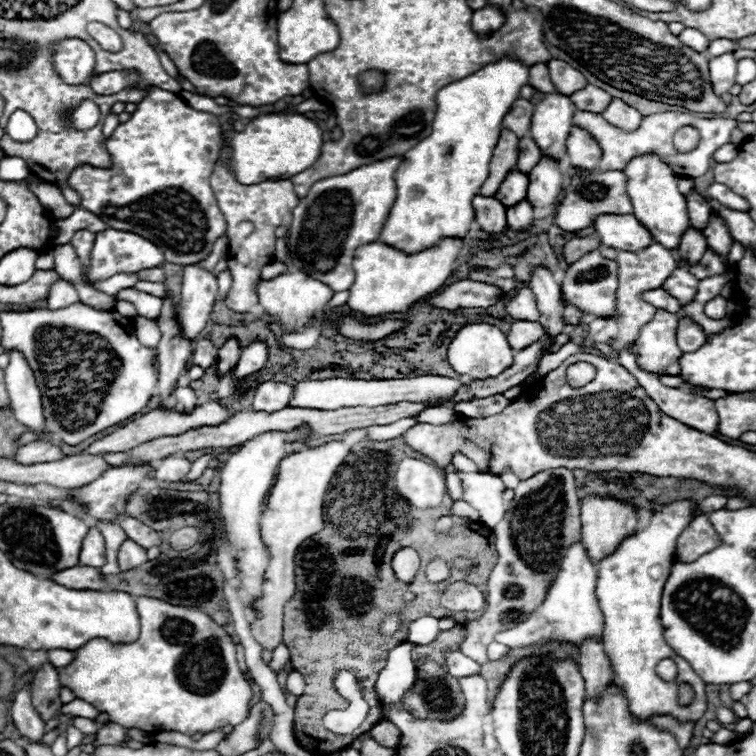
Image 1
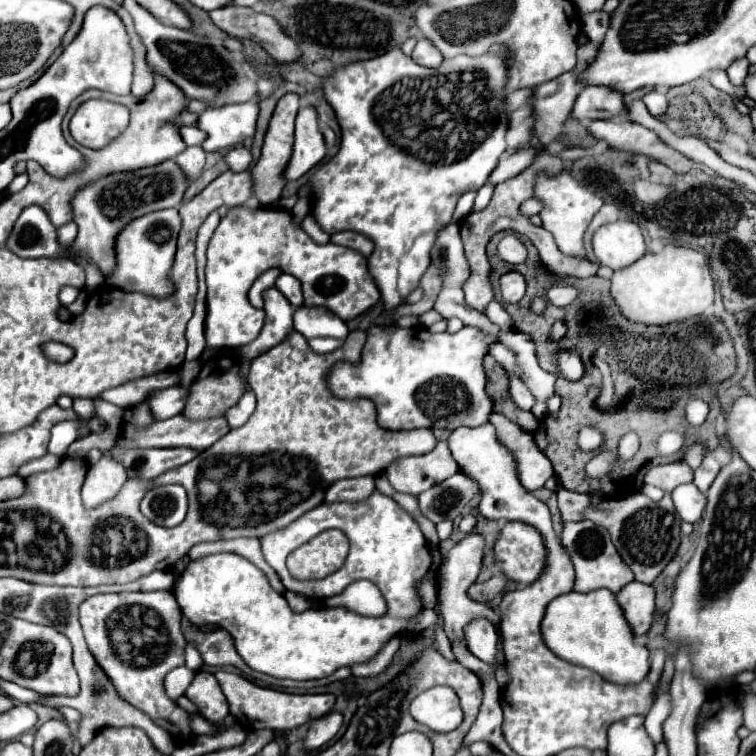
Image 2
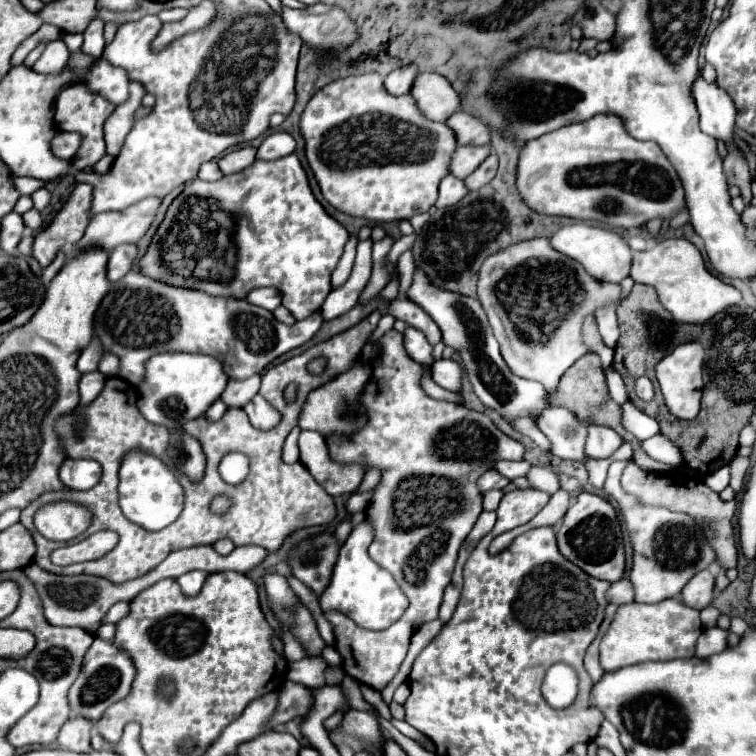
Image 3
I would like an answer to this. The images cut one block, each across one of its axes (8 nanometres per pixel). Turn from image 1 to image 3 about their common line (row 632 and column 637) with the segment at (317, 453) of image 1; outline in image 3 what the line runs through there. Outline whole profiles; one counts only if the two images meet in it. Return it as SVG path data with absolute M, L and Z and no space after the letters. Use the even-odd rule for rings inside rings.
M686 238L662 240L646 252L634 252L630 276L634 278L634 282L654 286L660 302L680 322L702 324L708 322L712 316L716 316L720 310L742 302L742 294L734 286L724 284L720 278L712 276L706 270L702 254Z

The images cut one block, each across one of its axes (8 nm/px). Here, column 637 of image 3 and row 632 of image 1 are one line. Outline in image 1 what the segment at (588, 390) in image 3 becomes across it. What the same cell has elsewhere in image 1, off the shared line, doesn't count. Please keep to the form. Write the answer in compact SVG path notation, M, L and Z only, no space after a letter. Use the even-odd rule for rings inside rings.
M456 626L452 630L440 632L432 644L416 644L412 648L412 658L416 664L416 682L414 686L404 694L404 706L408 712L414 712L416 718L440 718L450 720L450 716L456 716L464 708L464 696L460 690L460 684L456 678L450 676L446 662L444 662L444 650L446 648L460 648L464 636L464 628Z

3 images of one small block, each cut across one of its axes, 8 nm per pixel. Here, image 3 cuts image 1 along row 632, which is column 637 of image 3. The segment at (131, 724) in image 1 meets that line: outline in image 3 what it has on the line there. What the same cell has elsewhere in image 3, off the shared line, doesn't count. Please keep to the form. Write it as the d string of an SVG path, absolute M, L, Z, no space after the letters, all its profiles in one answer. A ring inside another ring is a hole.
M596 114L590 120L568 124L554 132L548 132L536 140L526 142L520 148L518 170L516 170L516 188L524 204L544 216L566 216L576 220L596 220L614 228L636 228L654 218L670 220L678 212L686 210L686 198L682 182L662 154L656 142L634 140L624 126L624 120L614 114ZM614 200L616 206L610 210L604 208L604 202Z

